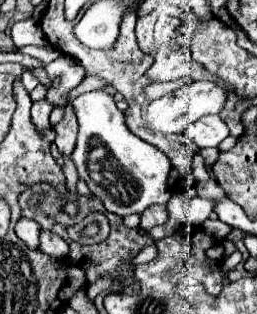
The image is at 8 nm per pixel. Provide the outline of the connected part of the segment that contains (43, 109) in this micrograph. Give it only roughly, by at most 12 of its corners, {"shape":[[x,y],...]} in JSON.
{"shape":[[47,98],[33,102],[31,116],[37,128],[49,128],[53,106]]}

